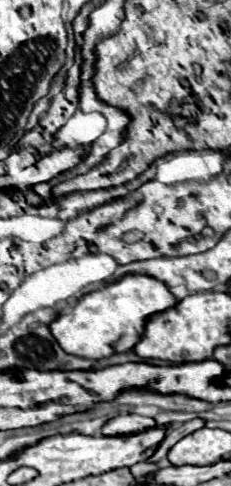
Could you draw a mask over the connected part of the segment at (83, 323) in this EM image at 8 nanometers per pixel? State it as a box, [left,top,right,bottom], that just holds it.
[48,275,178,359]

